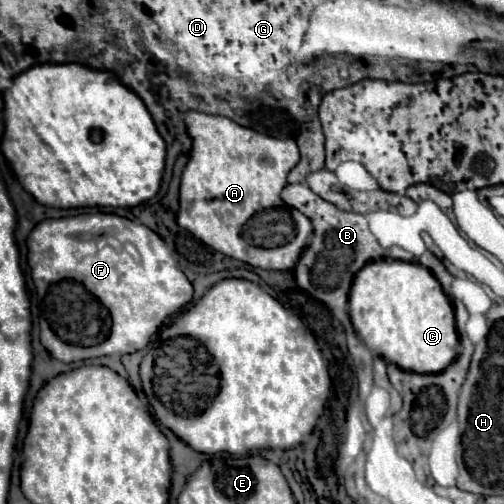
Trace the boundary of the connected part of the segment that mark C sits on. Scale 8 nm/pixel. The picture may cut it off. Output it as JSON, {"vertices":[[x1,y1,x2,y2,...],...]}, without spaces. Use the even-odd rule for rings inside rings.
{"vertices":[[382,259,366,263,350,289,350,319,368,349,414,373,438,373,458,355,454,309,438,279,420,263]]}

